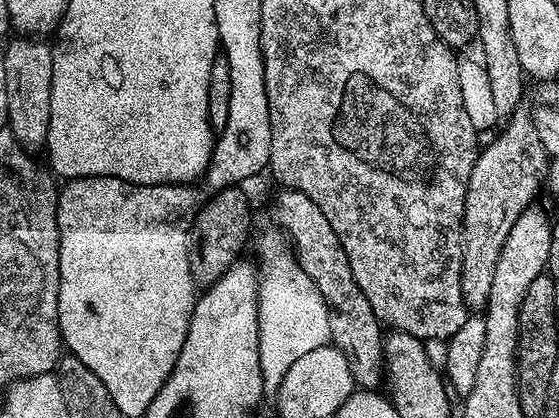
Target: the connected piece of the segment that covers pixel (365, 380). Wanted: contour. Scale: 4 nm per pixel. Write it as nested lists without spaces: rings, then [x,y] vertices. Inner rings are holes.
[[[290,189],[280,192],[275,199],[275,219],[293,244],[295,260],[301,265],[301,269],[305,269],[305,273],[309,273],[313,285],[317,285],[325,301],[329,313],[331,343],[341,353],[345,353],[349,369],[360,388],[378,388],[378,383],[385,379],[384,324],[379,322],[377,313],[373,313],[369,297],[361,293],[361,285],[357,285],[357,277],[353,277],[353,269],[349,269],[349,257],[345,257],[343,243],[333,225],[325,221],[325,213],[321,213],[321,209],[317,209],[317,205],[313,205],[313,201],[305,197],[305,193]]]

